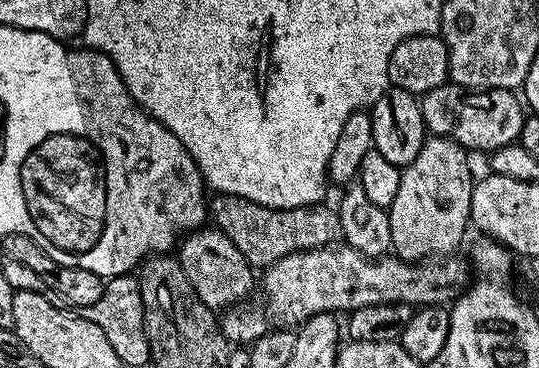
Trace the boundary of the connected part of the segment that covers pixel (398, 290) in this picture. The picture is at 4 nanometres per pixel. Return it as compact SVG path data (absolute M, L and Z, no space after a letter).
M347 244L301 250L265 267L266 275L260 278L262 302L229 307L220 318L222 335L231 344L251 344L267 331L297 328L312 316L337 315L338 310L349 312L389 302L403 302L415 308L450 304L466 293L472 282L471 263L460 257L418 262L406 262L395 256L369 258Z

